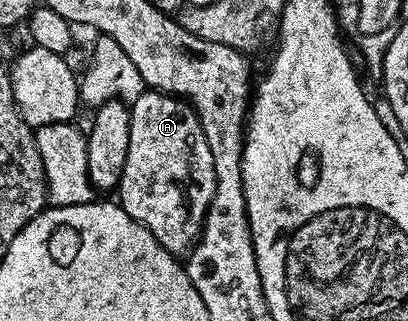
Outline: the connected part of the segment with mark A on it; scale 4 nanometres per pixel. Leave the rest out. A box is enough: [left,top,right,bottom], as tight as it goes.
[118,89,216,257]

